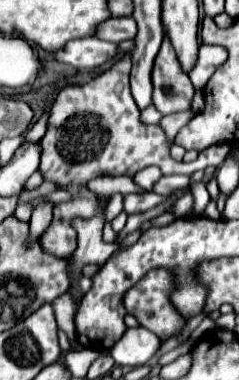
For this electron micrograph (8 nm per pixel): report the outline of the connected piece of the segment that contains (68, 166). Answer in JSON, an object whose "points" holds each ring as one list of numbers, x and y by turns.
{"points":[[123,57,109,71,99,75,95,81,81,87,65,87,49,113,47,131,41,145,39,173,43,181,55,183,59,189,71,193,71,199,53,207,53,219,43,231,39,243,45,253,55,253,55,257,69,257,77,249,77,231,73,229,73,219,91,219,109,201,109,195,99,195,87,187,91,179,129,175,149,165,157,165,163,175,191,175,207,167,217,167,219,163,177,163,169,157,169,145,165,133,159,125,143,125,139,121,139,109,129,91,129,71,131,59]]}

